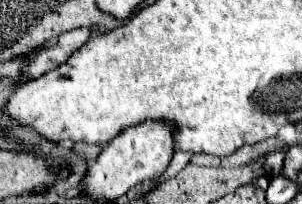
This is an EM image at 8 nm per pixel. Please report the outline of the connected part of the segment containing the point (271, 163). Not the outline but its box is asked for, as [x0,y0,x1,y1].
[264,147,286,177]

